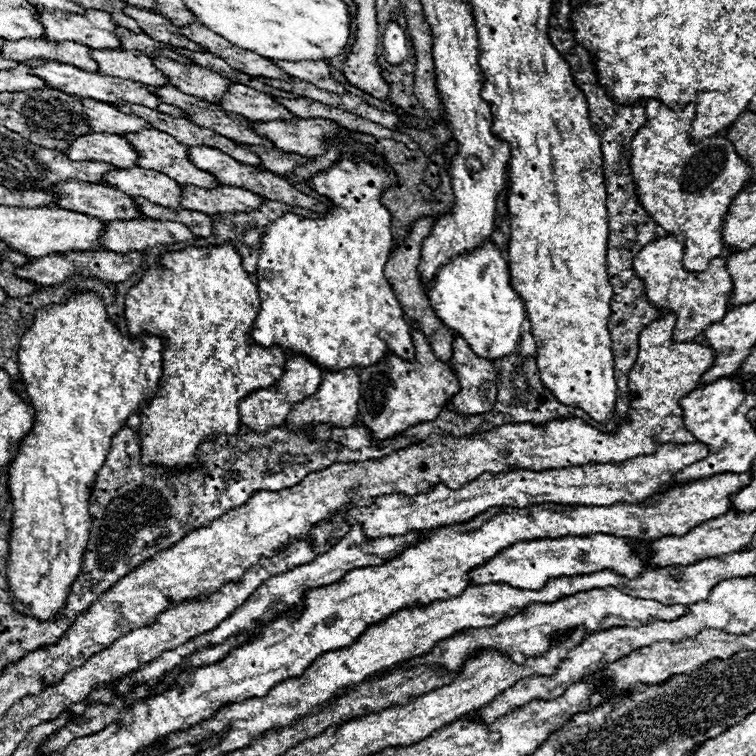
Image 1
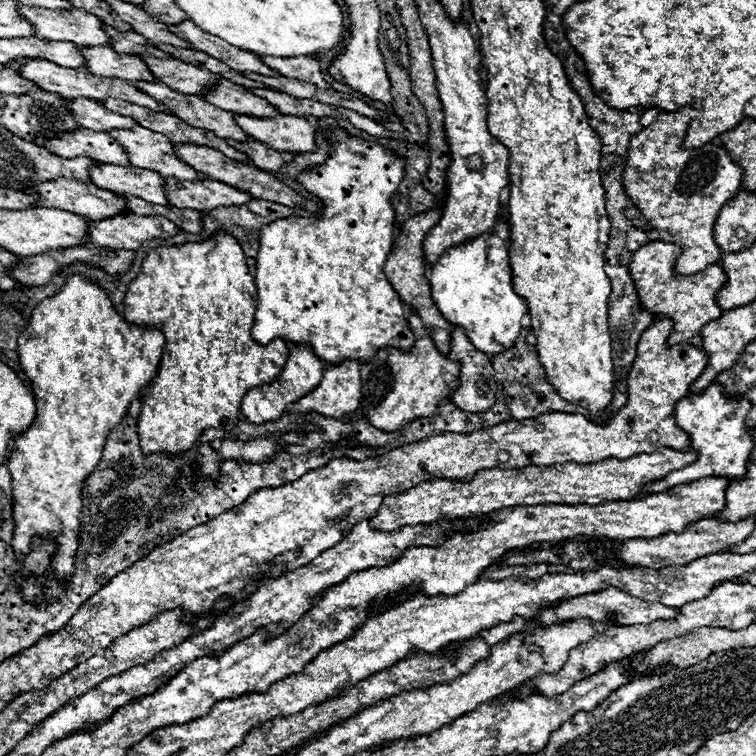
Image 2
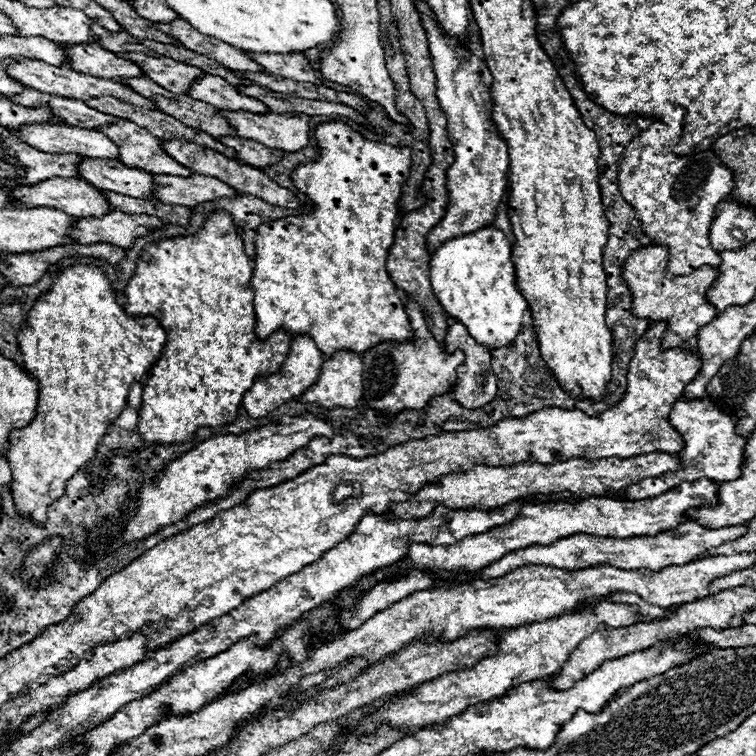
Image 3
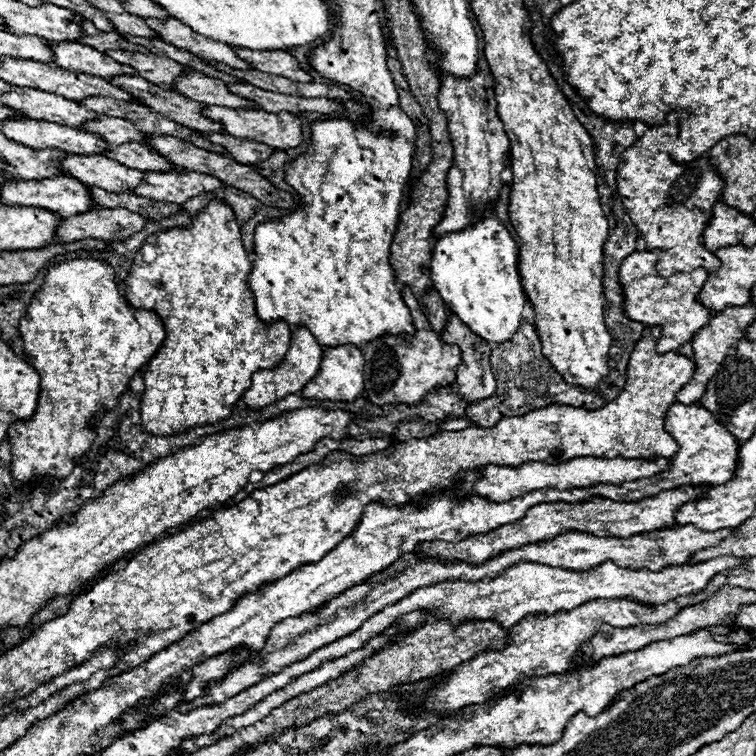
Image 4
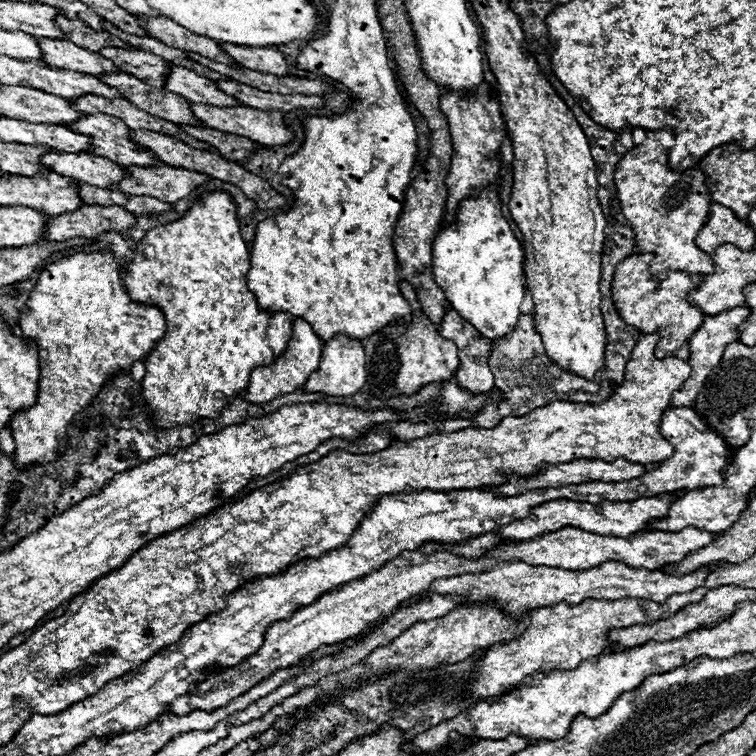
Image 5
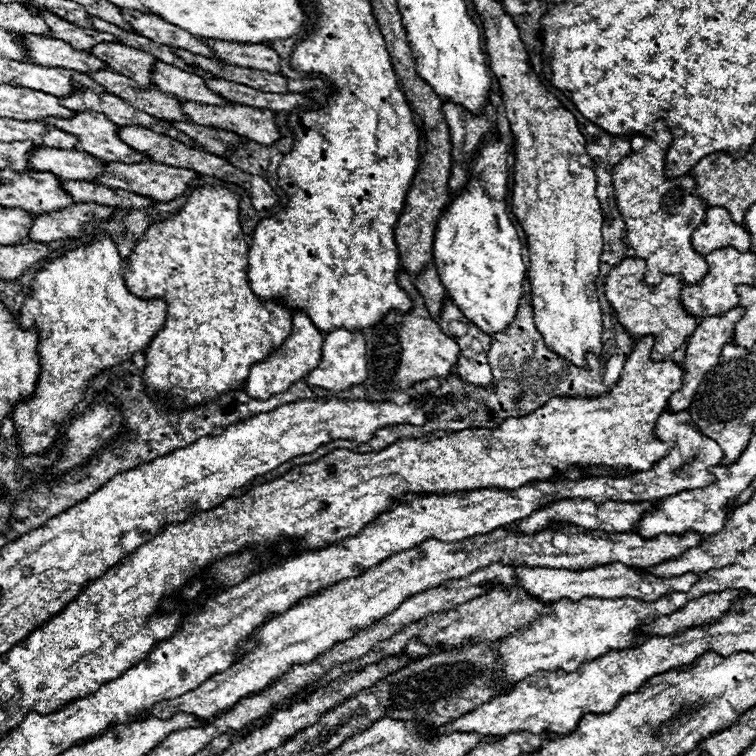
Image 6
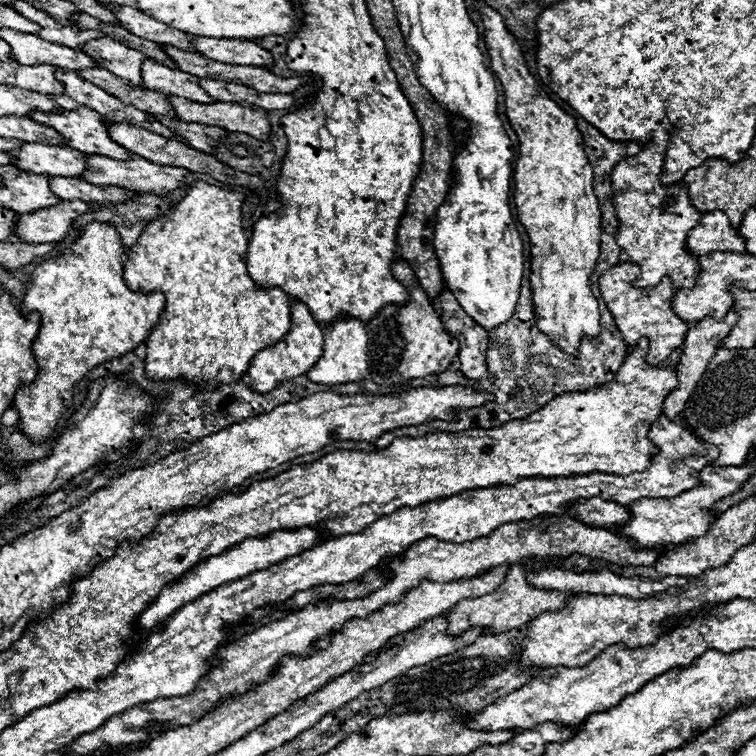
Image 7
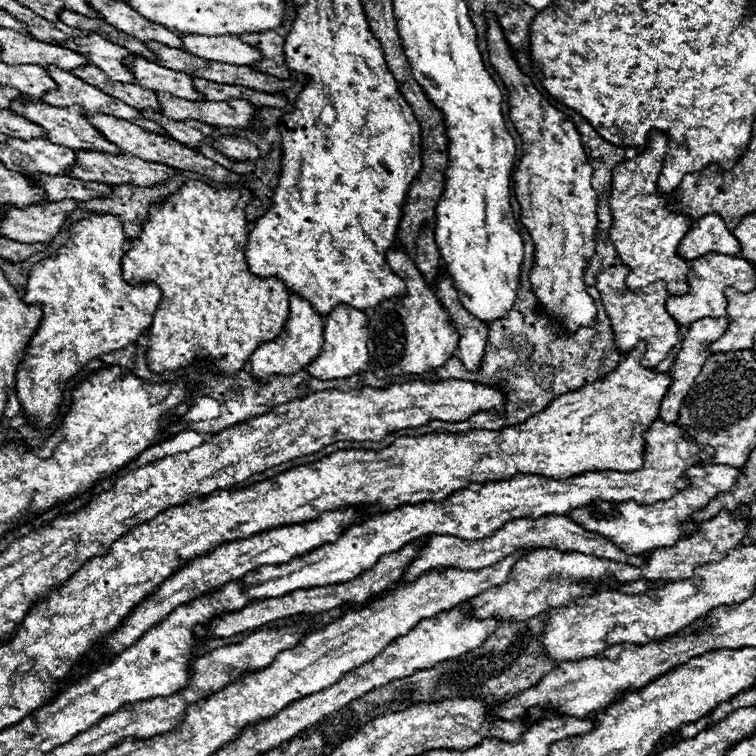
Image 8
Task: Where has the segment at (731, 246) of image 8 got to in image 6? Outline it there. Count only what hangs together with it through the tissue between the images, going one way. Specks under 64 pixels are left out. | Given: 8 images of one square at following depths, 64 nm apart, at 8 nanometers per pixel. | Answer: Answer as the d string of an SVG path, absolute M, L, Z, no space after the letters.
M708 208L704 224L692 232L692 248L706 256L708 252L726 246L732 246L738 252L748 252L750 236L740 224L732 224L732 218L724 208Z

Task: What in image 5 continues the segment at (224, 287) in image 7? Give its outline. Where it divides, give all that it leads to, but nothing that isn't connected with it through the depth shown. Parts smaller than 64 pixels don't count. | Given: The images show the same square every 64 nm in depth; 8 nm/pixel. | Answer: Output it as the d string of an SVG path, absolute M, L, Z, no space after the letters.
M214 190L214 192L198 196L198 200L190 204L190 208L186 210L186 214L180 220L168 222L164 226L156 226L152 230L148 230L146 236L138 242L138 248L134 250L134 256L132 256L132 260L128 264L128 270L124 274L124 288L126 288L126 292L130 294L132 300L148 304L148 306L158 306L158 308L164 310L164 316L166 316L164 338L160 338L160 342L146 356L146 374L144 374L144 380L142 380L142 394L144 394L144 400L148 400L148 408L152 408L152 412L156 412L156 426L158 428L172 428L176 424L188 424L188 420L198 420L200 416L218 416L220 408L232 396L236 396L236 392L242 392L248 386L252 368L268 366L268 364L272 364L272 360L276 360L280 356L280 352L284 352L284 348L286 348L286 344L292 336L292 316L286 314L286 312L270 314L268 310L260 310L256 296L248 290L248 284L246 284L248 270L250 270L248 246L246 246L246 242L240 234L240 226L238 226L238 218L236 218L236 204L228 192Z

